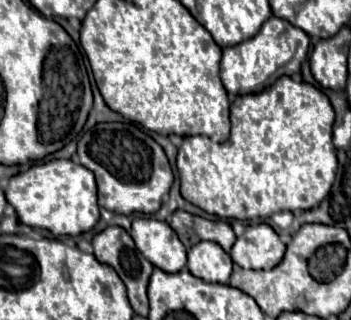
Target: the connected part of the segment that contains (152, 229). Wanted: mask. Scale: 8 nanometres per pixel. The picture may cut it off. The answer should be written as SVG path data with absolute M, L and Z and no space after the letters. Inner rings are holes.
M134 219L130 231L138 251L158 269L178 273L186 267L186 249L166 221Z

